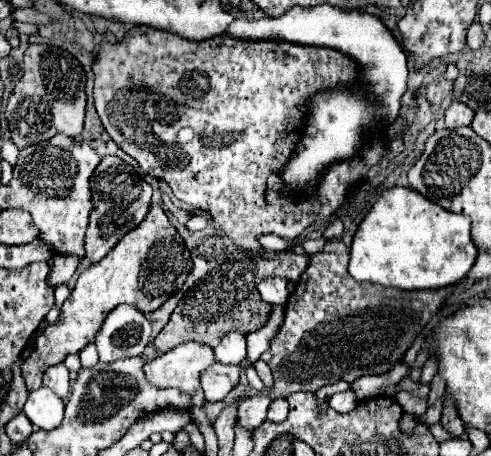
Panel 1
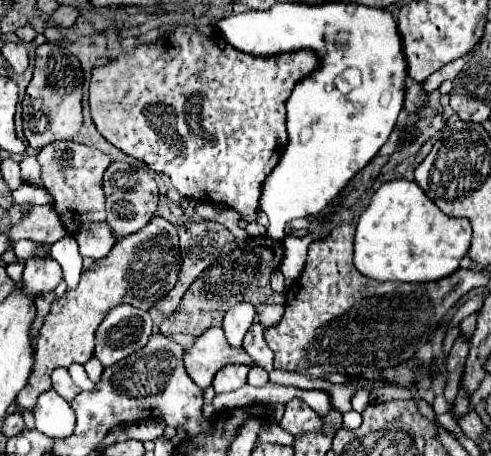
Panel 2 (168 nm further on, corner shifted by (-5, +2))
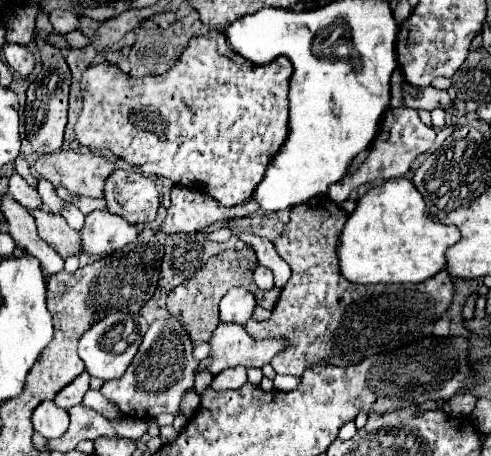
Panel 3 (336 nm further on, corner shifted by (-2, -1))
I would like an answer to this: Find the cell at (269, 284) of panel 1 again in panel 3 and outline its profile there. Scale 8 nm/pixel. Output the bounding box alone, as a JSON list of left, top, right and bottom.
[254,266,274,290]

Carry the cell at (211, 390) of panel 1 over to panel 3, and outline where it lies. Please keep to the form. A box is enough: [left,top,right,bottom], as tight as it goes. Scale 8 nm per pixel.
[212,366,248,390]

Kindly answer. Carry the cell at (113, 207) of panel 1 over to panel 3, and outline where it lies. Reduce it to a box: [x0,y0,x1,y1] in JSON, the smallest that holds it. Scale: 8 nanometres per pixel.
[104,170,158,224]

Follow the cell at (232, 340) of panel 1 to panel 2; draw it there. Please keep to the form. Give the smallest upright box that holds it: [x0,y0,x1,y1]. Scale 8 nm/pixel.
[223,303,255,347]

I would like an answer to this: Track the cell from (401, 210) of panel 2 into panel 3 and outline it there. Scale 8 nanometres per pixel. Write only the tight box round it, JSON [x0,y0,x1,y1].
[338,178,460,284]

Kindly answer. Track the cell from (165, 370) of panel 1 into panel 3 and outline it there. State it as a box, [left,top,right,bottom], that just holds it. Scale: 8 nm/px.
[200,324,288,376]

